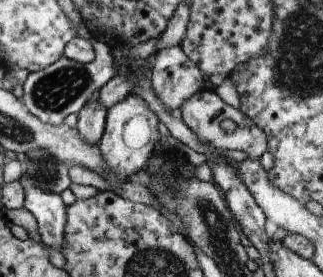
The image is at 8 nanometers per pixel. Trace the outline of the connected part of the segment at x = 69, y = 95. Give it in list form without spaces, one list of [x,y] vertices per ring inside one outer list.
[[[101,41],[96,44],[96,48],[96,58],[91,63],[82,64],[63,56],[45,69],[29,72],[22,85],[24,87],[22,100],[27,109],[43,123],[54,126],[62,124],[67,115],[79,112],[91,99],[91,95],[116,74],[112,65],[111,47]]]

